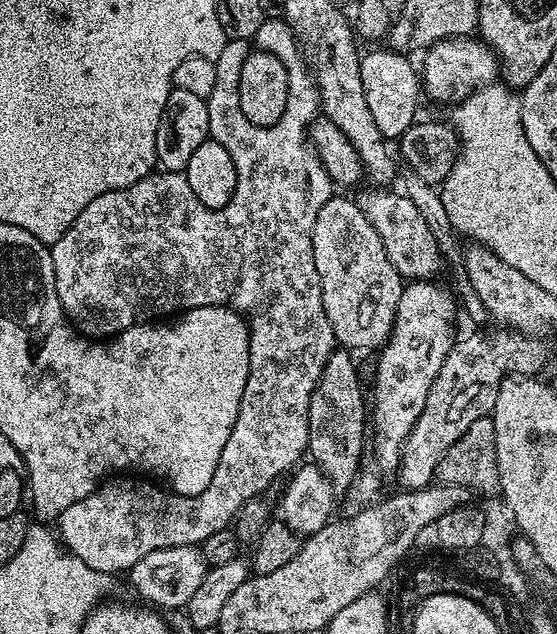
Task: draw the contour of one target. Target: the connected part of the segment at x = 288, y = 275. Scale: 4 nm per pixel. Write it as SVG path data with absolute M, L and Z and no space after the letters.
M274 21L265 22L250 38L236 38L227 41L226 47L220 51L216 59L216 88L212 88L212 96L208 99L209 137L215 142L224 144L224 148L230 150L232 160L236 164L236 192L229 204L219 210L208 208L200 204L200 200L196 200L192 188L188 188L188 180L181 173L155 172L149 174L147 178L141 178L136 184L119 190L109 190L96 196L96 200L92 200L92 204L88 204L88 208L84 208L84 212L76 216L72 228L68 228L68 232L64 232L64 236L50 246L52 264L56 272L56 292L60 296L60 304L75 330L87 339L106 340L111 336L123 334L125 330L133 326L146 324L151 320L158 320L178 311L195 310L201 306L229 306L231 310L249 316L250 383L244 388L244 396L240 400L240 412L236 416L232 436L228 436L228 444L224 444L224 452L220 452L220 464L216 468L216 476L212 476L212 484L208 484L208 488L204 488L204 492L196 496L184 496L175 494L163 488L157 481L147 480L142 476L114 476L103 482L87 498L72 504L72 508L65 510L56 520L56 530L60 535L61 545L69 553L84 560L88 568L96 568L105 574L121 575L121 570L122 573L130 571L132 564L136 564L140 556L148 556L148 552L156 552L160 548L172 548L173 546L198 546L204 540L208 540L208 536L226 530L229 522L231 525L237 519L239 510L249 498L259 497L282 473L285 475L287 471L297 467L303 461L310 444L308 404L312 400L312 392L320 380L320 374L324 372L324 364L328 364L328 356L336 349L332 324L328 324L328 316L324 312L320 272L316 272L316 260L312 256L312 228L316 224L316 216L320 216L320 208L328 204L336 187L330 181L320 156L308 141L308 127L320 114L318 88L314 85L308 63L290 27L286 25L285 21Z

